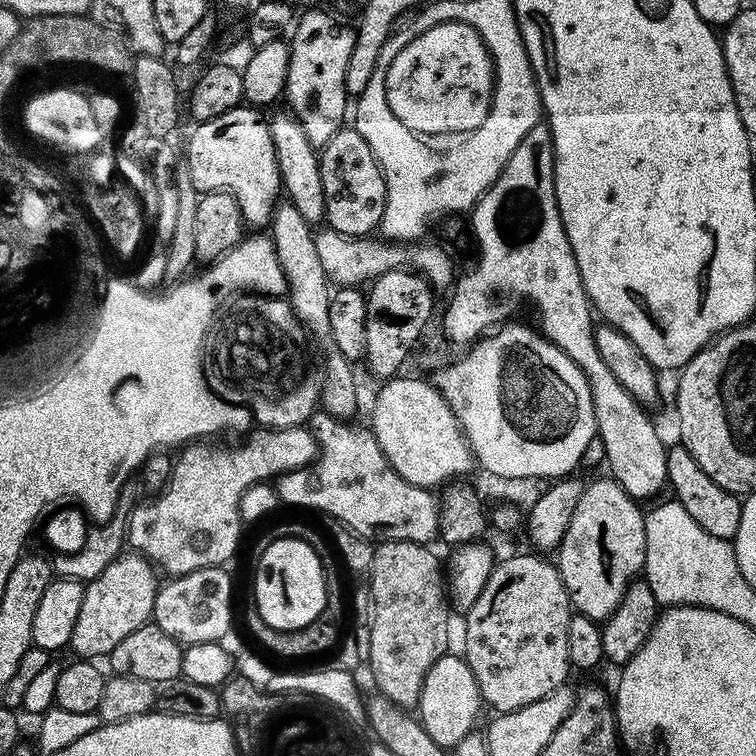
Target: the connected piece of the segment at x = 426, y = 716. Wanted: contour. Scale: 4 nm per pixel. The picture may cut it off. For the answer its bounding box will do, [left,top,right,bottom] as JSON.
[418,654,482,750]

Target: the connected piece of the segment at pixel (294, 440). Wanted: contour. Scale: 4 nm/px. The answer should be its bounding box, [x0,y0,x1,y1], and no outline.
[127,426,317,577]

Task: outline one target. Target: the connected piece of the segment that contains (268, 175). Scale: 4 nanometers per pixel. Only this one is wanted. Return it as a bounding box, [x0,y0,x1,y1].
[186,106,282,230]

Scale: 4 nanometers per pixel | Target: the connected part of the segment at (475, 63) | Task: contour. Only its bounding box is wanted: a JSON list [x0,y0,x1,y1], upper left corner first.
[387,21,494,135]

